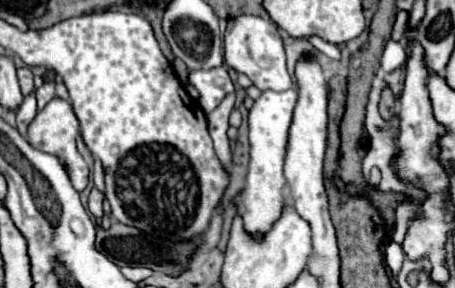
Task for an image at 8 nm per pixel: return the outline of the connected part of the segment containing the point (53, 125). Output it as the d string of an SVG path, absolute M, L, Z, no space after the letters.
M58 96L52 98L46 104L46 108L36 114L34 122L28 128L28 142L34 148L42 150L42 152L58 156L64 162L64 166L66 166L66 170L70 174L72 186L78 188L78 190L84 190L86 184L88 184L88 166L82 160L82 156L78 154L78 150L76 150L76 136L78 136L78 118L76 118L76 114L72 110L72 104L68 100L58 98Z

